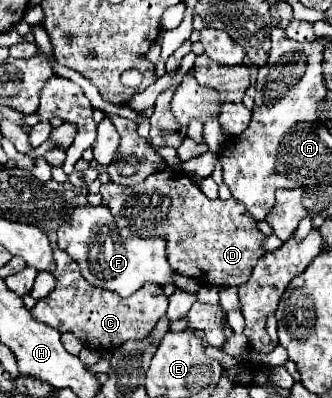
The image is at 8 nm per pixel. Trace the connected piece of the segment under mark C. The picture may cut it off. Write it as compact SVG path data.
M54 250L54 260L56 288L46 298L38 300L30 314L40 322L50 324L58 332L74 332L74 336L80 338L92 350L112 352L128 340L146 340L156 322L166 314L168 296L158 284L148 282L132 296L120 298L114 292L88 284L80 274L78 264L64 250Z

